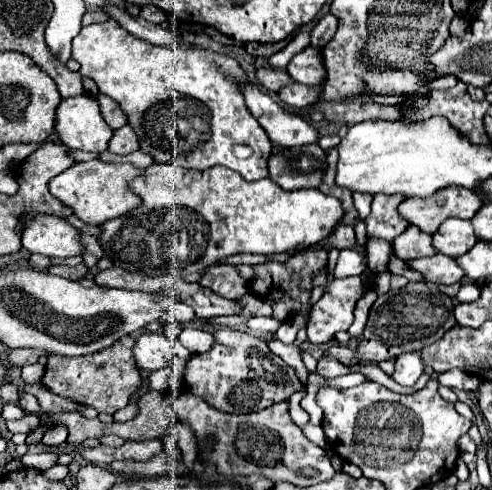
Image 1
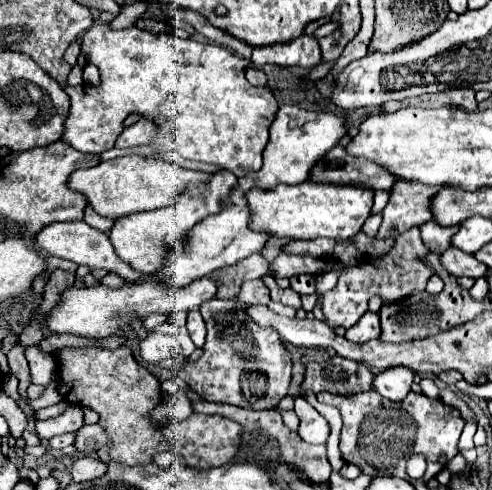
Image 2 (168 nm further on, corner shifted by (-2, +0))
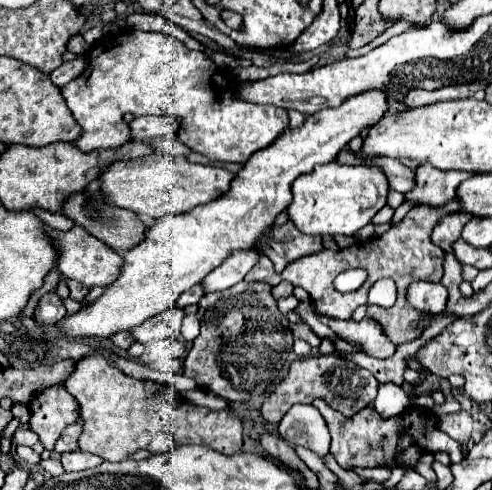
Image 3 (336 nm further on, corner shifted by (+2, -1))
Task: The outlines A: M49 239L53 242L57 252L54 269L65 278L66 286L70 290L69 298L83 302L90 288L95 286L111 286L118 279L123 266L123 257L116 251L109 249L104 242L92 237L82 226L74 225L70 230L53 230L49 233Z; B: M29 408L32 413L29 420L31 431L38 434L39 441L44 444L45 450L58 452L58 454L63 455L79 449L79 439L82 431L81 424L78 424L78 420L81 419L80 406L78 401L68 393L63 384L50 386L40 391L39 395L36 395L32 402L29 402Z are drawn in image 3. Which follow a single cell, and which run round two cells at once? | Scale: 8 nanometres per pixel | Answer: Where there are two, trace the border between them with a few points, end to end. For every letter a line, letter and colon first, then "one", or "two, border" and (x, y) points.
A: two, border (65, 279), (69, 277), (80, 281), (89, 289)
B: two, border (77, 423), (71, 423), (61, 432), (53, 445), (53, 450)

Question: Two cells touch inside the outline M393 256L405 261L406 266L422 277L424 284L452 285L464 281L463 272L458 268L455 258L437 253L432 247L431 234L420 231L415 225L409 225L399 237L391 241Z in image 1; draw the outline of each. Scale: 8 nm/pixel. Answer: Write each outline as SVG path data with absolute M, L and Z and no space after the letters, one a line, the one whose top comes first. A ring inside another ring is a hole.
M409 225L399 237L391 241L393 256L403 261L429 257L437 253L432 247L431 234L420 231L415 225Z
M436 253L405 261L406 266L422 277L424 284L452 285L464 281L463 272L455 258Z

